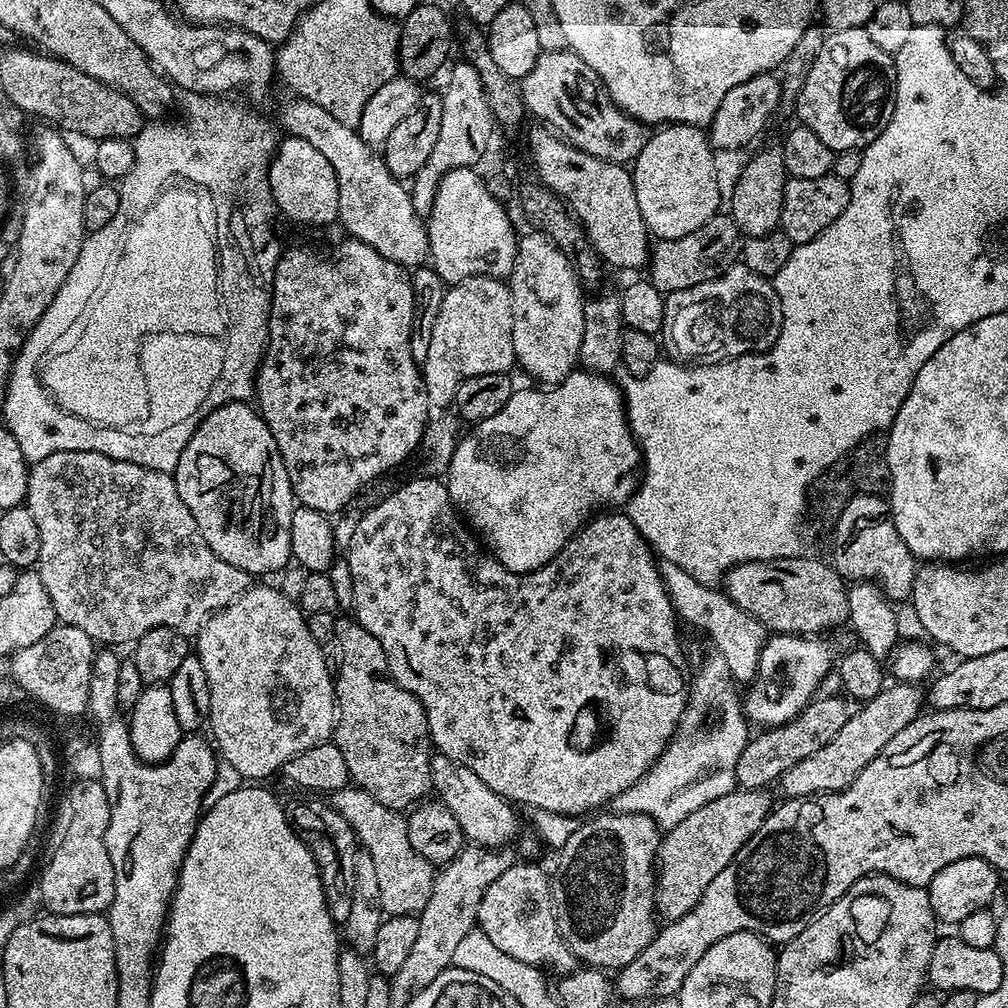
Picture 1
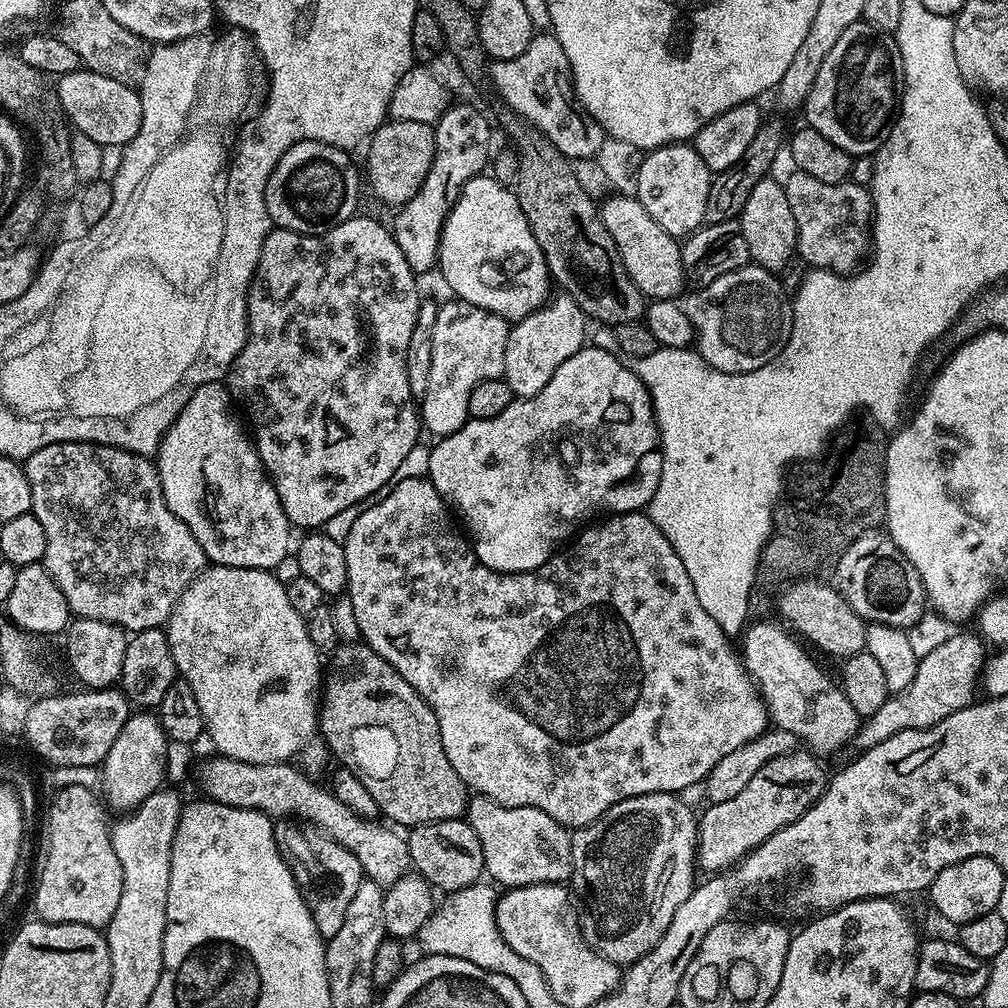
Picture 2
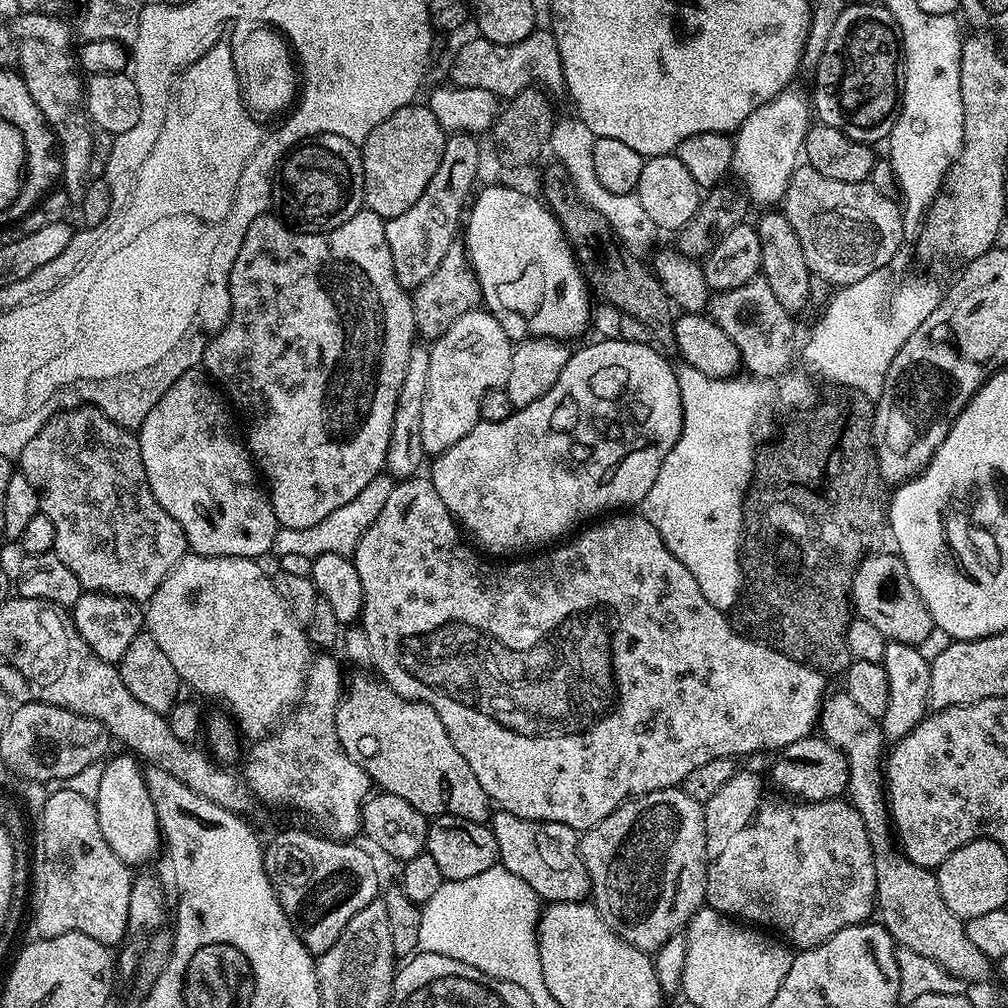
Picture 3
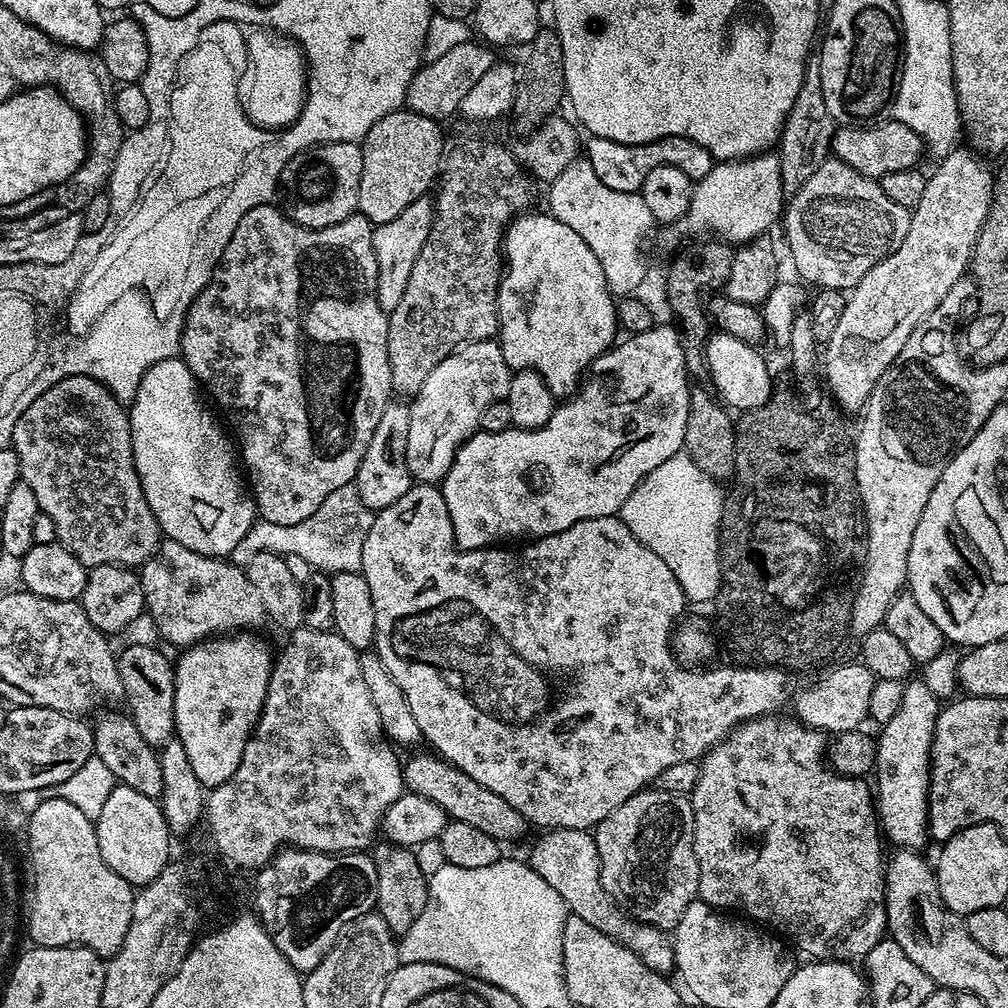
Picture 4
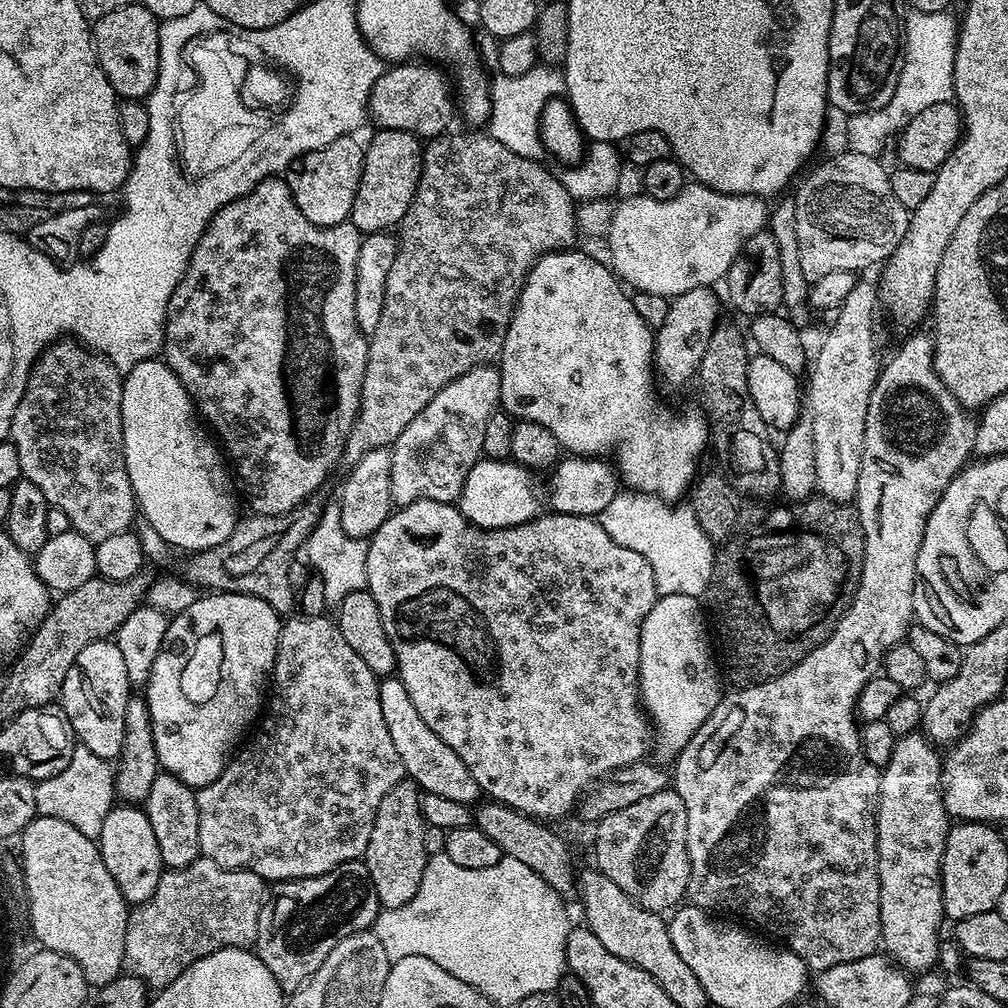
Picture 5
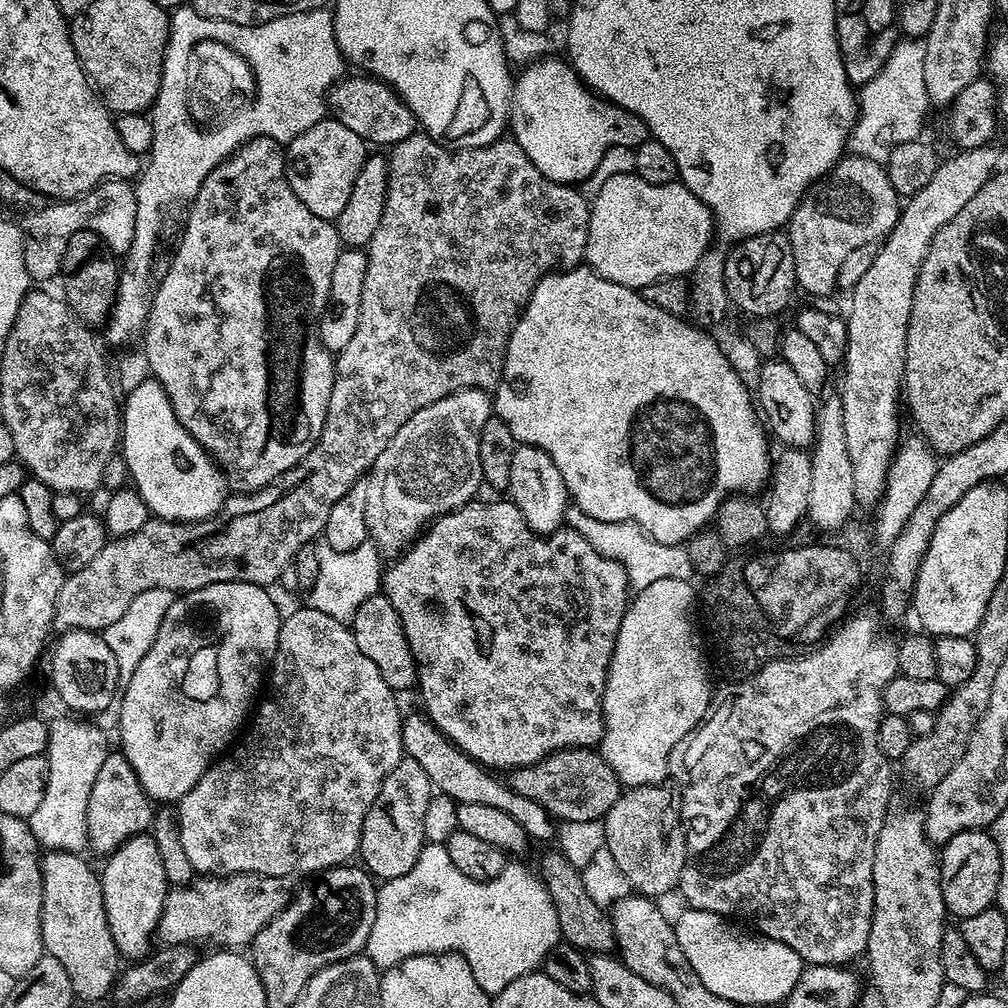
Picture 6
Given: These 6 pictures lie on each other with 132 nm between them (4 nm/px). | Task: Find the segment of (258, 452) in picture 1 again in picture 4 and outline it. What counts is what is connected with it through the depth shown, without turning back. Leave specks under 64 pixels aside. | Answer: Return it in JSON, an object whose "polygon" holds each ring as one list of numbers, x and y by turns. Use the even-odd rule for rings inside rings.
{"polygon":[[171,356,162,362,154,362,154,366,146,370,128,412,134,462,146,502,150,502,150,510,154,510,161,533,167,539,186,546,186,550,194,550,203,556,228,558,234,546,246,538,250,526,258,519,258,513,238,459,237,445,225,425,220,425,212,417,211,410,200,401,200,396,202,392,198,382,183,358]]}

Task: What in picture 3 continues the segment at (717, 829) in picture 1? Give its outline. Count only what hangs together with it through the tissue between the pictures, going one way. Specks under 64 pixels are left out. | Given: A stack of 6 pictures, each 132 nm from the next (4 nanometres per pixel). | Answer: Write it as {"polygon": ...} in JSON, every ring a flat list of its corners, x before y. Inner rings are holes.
{"polygon":[[813,734,779,749,772,764,772,784,780,793,800,802,834,800,848,791,848,763,843,754,823,735]]}

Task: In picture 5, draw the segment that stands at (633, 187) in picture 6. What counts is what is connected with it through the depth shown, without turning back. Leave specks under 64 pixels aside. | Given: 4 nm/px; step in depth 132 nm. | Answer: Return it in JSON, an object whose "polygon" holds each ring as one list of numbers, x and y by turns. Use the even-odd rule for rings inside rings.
{"polygon":[[695,182,685,183,678,195,665,200,643,194,628,196,611,209,611,220,606,231,610,267,629,289,665,298,681,296,686,290,694,288,716,286,719,280,721,283,727,277,744,241,765,227,764,204,765,201,759,196,731,196]]}

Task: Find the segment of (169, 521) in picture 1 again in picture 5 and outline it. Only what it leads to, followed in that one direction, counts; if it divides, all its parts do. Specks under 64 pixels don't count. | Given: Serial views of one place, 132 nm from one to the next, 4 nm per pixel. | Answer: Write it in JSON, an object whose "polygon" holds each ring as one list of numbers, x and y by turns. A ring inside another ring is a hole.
{"polygon":[[60,338,37,356,28,384,12,415,10,443,18,450,21,477,34,482,34,486,46,494,51,507,66,513,73,532,93,542,129,531,133,527,132,519,138,516,136,495,124,457,123,385,121,369,114,367,107,356,89,350,75,339]]}

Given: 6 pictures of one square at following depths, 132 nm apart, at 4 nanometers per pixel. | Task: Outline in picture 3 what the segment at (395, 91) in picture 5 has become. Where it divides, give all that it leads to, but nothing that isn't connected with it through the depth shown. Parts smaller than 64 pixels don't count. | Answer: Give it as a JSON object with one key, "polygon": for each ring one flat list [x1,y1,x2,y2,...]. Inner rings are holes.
{"polygon":[[537,27,522,42,495,44,483,38,468,40,456,52,451,83,457,88,490,90,497,98,511,98,522,90,539,86,545,93,565,91,564,67,558,54,556,35,547,27]]}

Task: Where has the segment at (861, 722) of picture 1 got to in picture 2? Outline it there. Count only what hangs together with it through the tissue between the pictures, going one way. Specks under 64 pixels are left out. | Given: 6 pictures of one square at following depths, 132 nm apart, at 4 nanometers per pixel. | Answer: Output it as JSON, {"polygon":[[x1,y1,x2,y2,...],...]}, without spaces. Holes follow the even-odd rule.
{"polygon":[[960,632,957,636,934,645,928,653,923,653,918,670,914,674,914,682,910,682,906,690,891,693,888,700,861,723,856,732,855,747,858,746,857,749,860,750,873,748,878,746,878,742,886,742,886,738,902,730,929,728,942,722,942,718,950,718,950,714,973,703,975,696,972,695,975,694,976,688,978,692,984,671,984,648,986,649,985,641,979,635,971,636,968,632]]}

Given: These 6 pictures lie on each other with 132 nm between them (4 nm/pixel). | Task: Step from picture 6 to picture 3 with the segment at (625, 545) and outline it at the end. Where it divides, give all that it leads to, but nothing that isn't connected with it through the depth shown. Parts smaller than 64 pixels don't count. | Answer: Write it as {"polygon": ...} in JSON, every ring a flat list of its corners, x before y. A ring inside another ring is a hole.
{"polygon":[[681,367,676,373,678,390,682,398,684,425,675,446,666,454,662,466,658,470,658,478,654,478,654,486,650,486,650,494,642,501,642,515,648,519,650,526,658,530,662,542,694,574,694,582,698,582,706,602,719,612,727,613,735,609,740,599,741,584,736,580,736,538,739,536,739,504,740,487,748,476,751,463,753,439,760,432,771,402,778,397,777,389,765,384,748,383,748,380,737,380,735,376,726,376,719,380,713,376,704,376,702,370]]}

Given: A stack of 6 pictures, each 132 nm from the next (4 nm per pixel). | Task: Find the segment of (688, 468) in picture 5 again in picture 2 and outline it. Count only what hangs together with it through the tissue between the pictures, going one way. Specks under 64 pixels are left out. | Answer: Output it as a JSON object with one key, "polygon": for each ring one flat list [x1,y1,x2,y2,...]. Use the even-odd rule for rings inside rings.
{"polygon":[[488,174,478,175,466,182,466,186,460,189,460,197,456,199,455,206,444,219,444,229,440,234,439,272,441,278,456,291,453,292,455,299,490,310,509,322,529,316,533,310,541,308,550,296,546,258,518,204,515,191]]}

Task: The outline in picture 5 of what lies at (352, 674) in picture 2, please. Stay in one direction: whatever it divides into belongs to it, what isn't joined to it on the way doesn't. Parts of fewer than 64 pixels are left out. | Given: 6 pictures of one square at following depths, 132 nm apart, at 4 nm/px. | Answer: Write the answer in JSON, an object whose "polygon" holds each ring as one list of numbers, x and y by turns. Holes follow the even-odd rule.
{"polygon":[[484,803,474,812,474,823,482,830,482,834,486,834,486,838,491,838,493,842,498,842,505,856,518,858,518,862,526,862,526,866,530,866,534,874,541,876,561,896,571,897,571,892,573,895,578,888,578,872,577,869,572,869,572,852,568,849,567,842,552,829,555,827,534,816,528,816,525,812,519,812,508,804]]}

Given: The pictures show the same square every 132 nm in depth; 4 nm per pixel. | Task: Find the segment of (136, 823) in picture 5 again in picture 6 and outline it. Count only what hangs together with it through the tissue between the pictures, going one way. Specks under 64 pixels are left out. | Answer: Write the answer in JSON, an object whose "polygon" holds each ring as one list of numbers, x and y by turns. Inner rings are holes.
{"polygon":[[151,834,135,836,103,861,100,885,106,906,106,922,114,934,114,946,125,961,143,960,153,951,156,927,170,891,166,870,162,870,162,854]]}

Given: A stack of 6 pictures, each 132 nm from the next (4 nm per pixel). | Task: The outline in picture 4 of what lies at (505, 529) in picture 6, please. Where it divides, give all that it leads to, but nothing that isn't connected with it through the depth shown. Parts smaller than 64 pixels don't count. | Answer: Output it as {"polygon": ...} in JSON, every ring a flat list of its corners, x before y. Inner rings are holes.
{"polygon":[[416,482,413,483,410,490,406,490,406,494,402,494,402,498,398,498,398,502,379,509,373,515,370,534,366,534,366,542,362,542,360,571,364,573,366,586,370,586,370,598,374,601,374,630,376,631,374,650,382,658,382,666,386,666,386,670,390,670,390,678,394,678,394,682,398,682,398,687,402,689,402,694,406,694,406,702,410,702,410,714,414,714,414,722,418,726,421,737,426,741,426,744,428,740,429,746,432,747,429,749,435,755,442,757,443,760,449,760,458,770,470,774,470,778,474,778,474,782,478,782,478,786,486,786,486,790,494,790,494,794,498,794,498,798,506,798,506,802,510,802,510,806,514,806,514,810,518,810,518,814,522,814,529,825,536,827,537,824,537,829,540,830,553,828,595,829,597,824,600,824,610,814,614,814,614,810,618,810,618,806,622,806,622,802,626,802,626,798,645,791,662,774,662,770,676,766,678,762,699,761,719,740,726,739,728,733,734,731,739,724,745,724,748,720,757,720,759,716,779,713,779,708,787,702,789,676,787,671,778,668,750,668,747,666,729,666,730,668,686,666,690,668,683,668,680,665,683,663,673,651,673,633,677,625,681,623,684,607,686,607,682,586,678,586,678,578,674,578,674,574,670,574,670,566,666,566,666,562,662,562,662,558,658,558,658,554,654,554,654,550,650,550,641,540,634,538,634,534,630,534,626,522,620,519,619,515,574,522,574,526,570,526,570,530,541,536,525,544,528,544,525,548,512,549,512,546,489,546,464,552,456,545,450,514,446,510,446,502,442,498,439,487,432,482]]}

